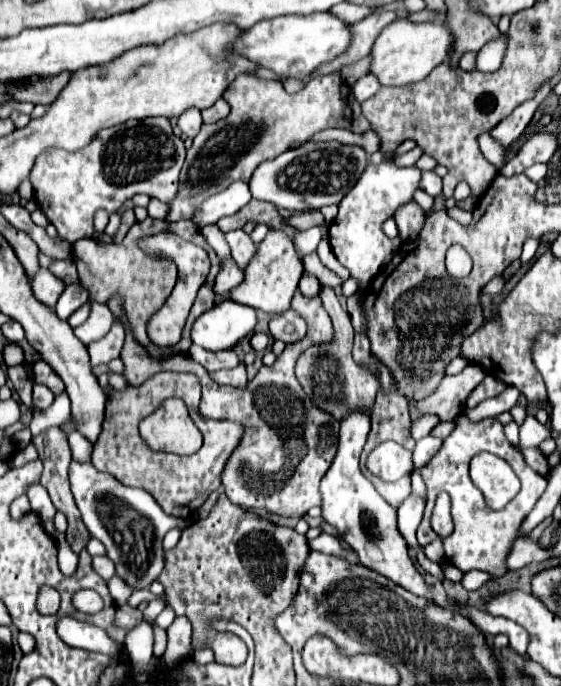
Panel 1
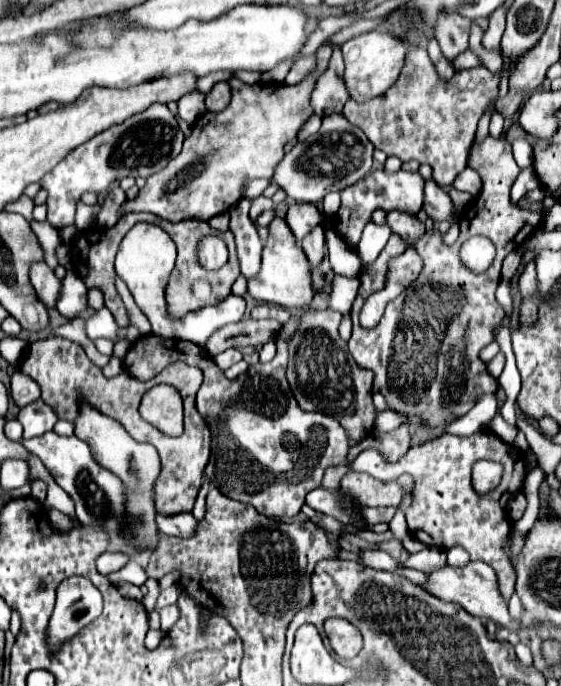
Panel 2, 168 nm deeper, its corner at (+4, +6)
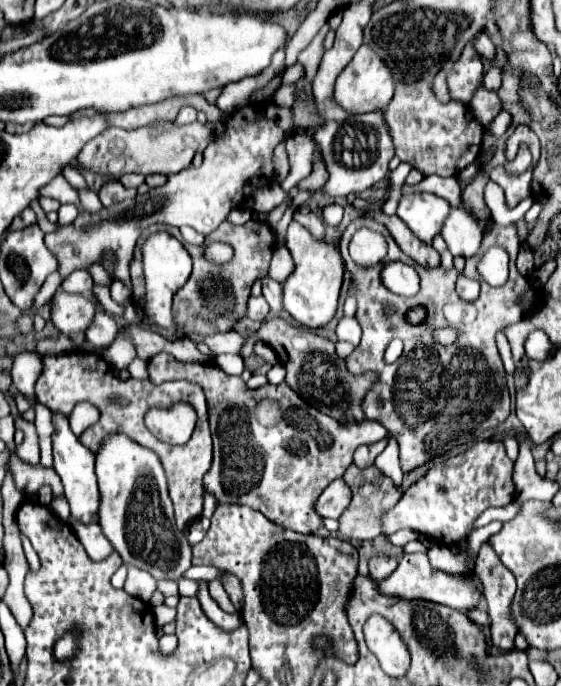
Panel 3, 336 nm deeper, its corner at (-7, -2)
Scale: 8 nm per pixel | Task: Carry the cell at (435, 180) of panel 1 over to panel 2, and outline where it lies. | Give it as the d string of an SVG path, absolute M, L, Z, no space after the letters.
M427 180L425 182L425 206L423 208L427 210L427 214L435 222L441 222L441 220L449 218L453 202L451 202L449 194L443 188L439 188L439 184L435 180Z

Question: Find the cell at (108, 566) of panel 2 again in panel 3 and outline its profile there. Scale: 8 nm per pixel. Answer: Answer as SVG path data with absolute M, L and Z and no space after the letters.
M128 566L128 578L126 578L124 590L130 596L136 596L136 598L148 602L150 596L154 594L154 590L156 590L156 580L148 572L134 568L134 566Z

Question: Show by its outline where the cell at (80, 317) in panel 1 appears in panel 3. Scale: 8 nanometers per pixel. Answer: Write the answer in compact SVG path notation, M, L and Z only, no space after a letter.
M114 280L114 282L112 282L112 298L114 298L118 304L130 304L130 302L132 302L132 292L124 286L122 280Z

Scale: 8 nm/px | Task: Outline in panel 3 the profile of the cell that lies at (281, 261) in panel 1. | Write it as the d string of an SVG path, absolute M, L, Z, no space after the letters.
M290 222L288 236L286 236L286 248L290 250L296 262L296 270L284 282L284 308L302 326L322 328L336 314L338 296L340 296L342 280L344 280L344 262L338 252L338 244L316 240L304 226L300 226L298 222Z

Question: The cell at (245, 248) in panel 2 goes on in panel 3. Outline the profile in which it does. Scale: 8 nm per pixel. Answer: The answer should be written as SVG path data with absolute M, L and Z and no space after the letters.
M264 276L262 278L262 294L268 300L272 314L280 314L284 310L284 306L282 306L282 284L280 282Z

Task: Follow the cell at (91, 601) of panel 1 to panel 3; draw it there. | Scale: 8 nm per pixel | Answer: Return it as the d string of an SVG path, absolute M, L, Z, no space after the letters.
M66 634L62 640L58 640L56 642L56 648L54 648L54 654L56 654L56 658L58 660L66 660L66 658L70 658L72 654L74 654L74 650L76 650L76 636L72 634Z

